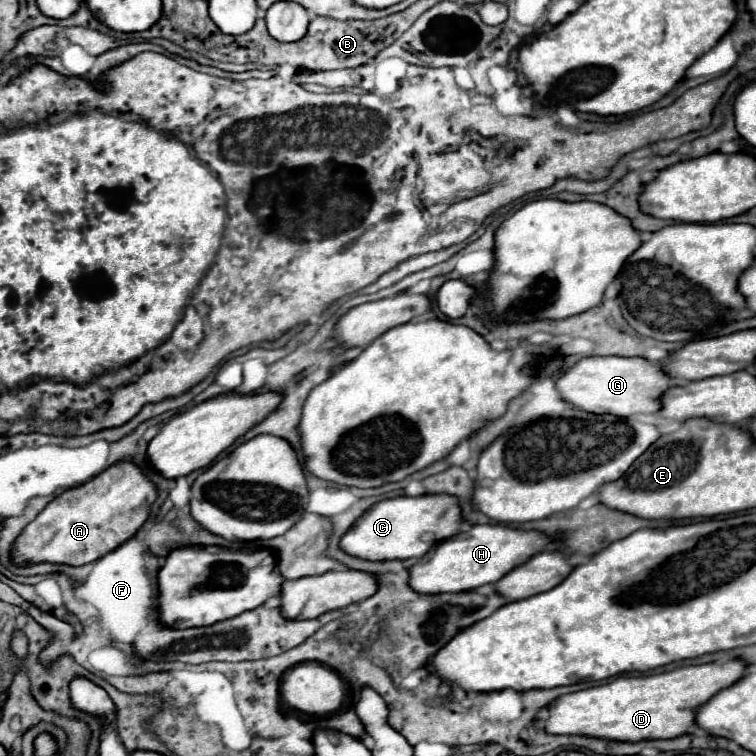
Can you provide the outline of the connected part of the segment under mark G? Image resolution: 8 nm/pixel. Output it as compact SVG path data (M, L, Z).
M588 356L578 360L574 366L564 370L556 380L556 390L568 404L592 412L592 414L614 414L614 416L632 416L632 414L654 414L654 396L668 388L674 380L666 380L658 372L658 364L646 362L644 358L620 358L620 356Z

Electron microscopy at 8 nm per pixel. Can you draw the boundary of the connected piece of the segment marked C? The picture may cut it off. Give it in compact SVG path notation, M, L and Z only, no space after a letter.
M424 494L424 496L398 496L376 502L370 510L366 510L354 526L340 538L340 548L362 560L410 560L422 556L430 544L438 540L446 540L446 536L454 536L460 532L460 508L454 496L448 494Z

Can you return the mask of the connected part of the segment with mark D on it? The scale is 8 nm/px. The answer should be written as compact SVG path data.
M728 660L724 664L682 666L650 676L620 676L608 684L556 698L548 706L544 732L618 742L678 738L694 726L694 708L740 680L744 670L746 664L742 664L742 660Z

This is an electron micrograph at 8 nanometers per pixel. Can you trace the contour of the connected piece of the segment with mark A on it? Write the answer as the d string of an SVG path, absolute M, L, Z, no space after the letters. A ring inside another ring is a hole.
M118 462L94 476L82 486L58 494L14 540L10 558L18 566L40 562L82 566L102 558L126 540L146 522L150 506L156 500L154 484L132 462Z

